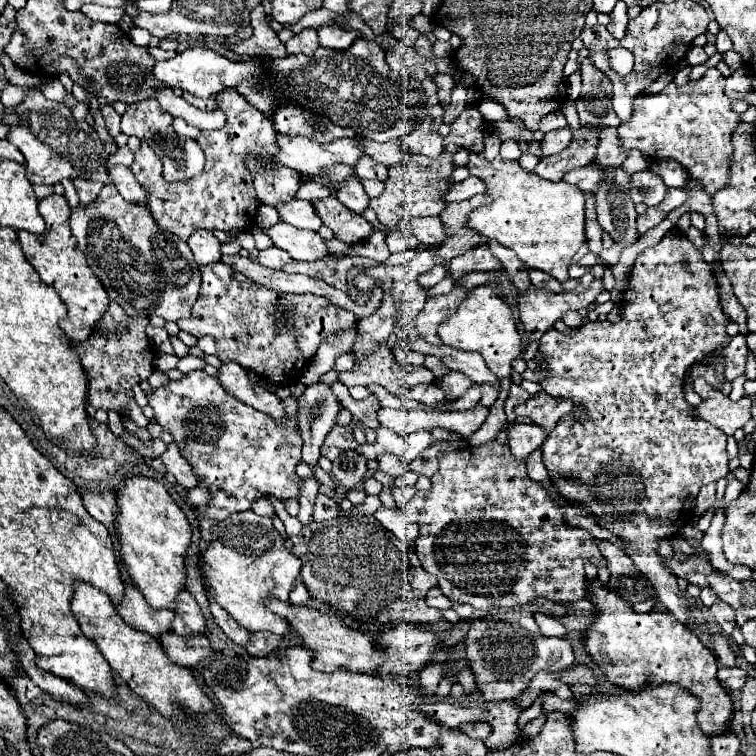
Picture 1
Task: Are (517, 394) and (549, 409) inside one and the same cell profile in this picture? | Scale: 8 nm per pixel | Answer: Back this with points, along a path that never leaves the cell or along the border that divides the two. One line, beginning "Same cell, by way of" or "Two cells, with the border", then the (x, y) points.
Two cells, with the border (515, 417), (515, 407), (519, 406), (521, 403), (523, 403), (523, 401), (527, 401), (529, 396)

